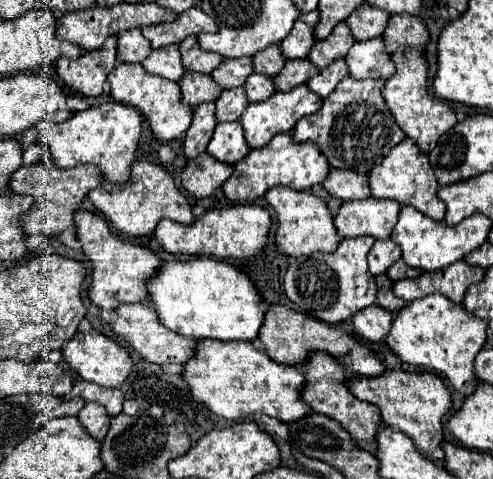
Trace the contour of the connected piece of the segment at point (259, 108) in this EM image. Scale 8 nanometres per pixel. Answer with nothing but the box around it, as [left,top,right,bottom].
[241,85,321,149]

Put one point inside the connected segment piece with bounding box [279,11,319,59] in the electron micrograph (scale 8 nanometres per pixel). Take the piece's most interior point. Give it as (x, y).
(294, 46)

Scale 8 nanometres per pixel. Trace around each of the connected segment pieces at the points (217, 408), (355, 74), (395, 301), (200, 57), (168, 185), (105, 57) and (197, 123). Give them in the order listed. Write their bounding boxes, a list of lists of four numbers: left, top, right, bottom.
[[181,341,309,423],[345,37,393,79],[375,275,405,313],[179,37,221,73],[89,161,193,237],[55,37,117,97],[183,103,217,159]]

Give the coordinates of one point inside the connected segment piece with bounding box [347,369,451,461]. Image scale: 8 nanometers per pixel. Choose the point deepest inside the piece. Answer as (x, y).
(414, 403)

